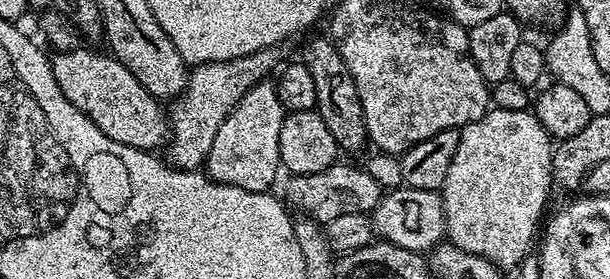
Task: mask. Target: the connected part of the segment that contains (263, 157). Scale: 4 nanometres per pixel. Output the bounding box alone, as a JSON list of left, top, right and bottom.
[206,82,284,192]

